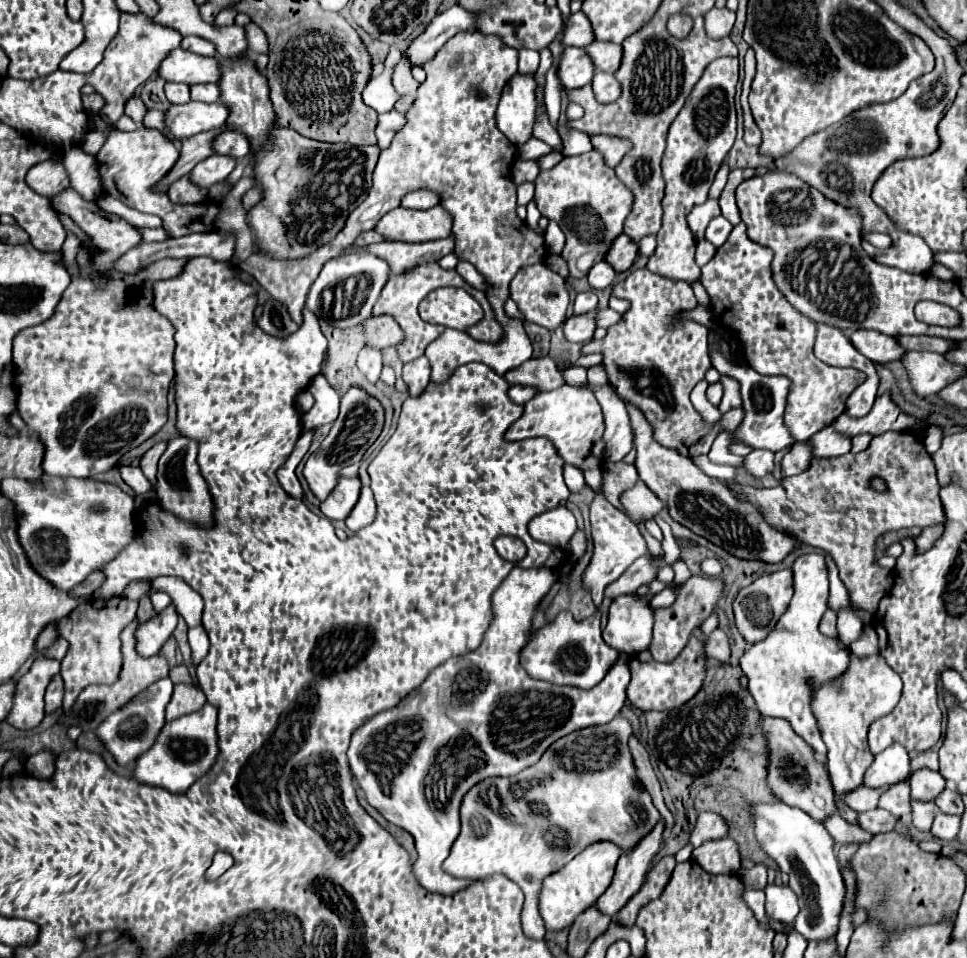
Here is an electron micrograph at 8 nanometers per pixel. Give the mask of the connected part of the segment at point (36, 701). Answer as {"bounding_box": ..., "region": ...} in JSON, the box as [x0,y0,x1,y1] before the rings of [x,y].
{"bounding_box":[6,658,60,730],"region":[[[36,658],[30,672],[18,680],[14,708],[6,718],[8,724],[21,730],[37,727],[45,716],[44,695],[54,674],[60,672],[58,660]]]}

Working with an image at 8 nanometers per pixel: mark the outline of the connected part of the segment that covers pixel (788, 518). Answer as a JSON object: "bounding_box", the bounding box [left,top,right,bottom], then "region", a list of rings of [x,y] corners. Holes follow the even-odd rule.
{"bounding_box":[728,430,946,614],"region":[[[916,430],[878,434],[872,438],[872,444],[858,454],[848,452],[834,458],[812,458],[808,470],[784,478],[772,490],[756,490],[740,484],[728,486],[758,506],[776,528],[790,532],[804,544],[830,552],[850,592],[850,602],[868,614],[876,612],[878,602],[894,584],[892,570],[876,564],[876,540],[886,532],[902,528],[944,524],[946,518],[938,496],[940,484],[936,468],[934,464],[926,464],[926,446]],[[874,478],[884,480],[884,492],[872,488]]]}

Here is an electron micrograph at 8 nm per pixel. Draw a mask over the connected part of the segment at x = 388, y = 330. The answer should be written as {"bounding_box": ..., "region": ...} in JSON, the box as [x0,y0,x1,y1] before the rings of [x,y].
{"bounding_box":[366,316,404,348],"region":[[[374,316],[366,320],[366,344],[374,344],[378,348],[398,346],[404,340],[402,328],[396,324],[392,316]]]}

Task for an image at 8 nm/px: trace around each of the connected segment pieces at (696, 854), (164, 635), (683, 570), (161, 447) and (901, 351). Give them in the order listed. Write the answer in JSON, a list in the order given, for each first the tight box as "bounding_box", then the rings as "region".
[{"bounding_box":[692,838,740,874],"region":[[[732,838],[706,842],[692,852],[692,859],[710,874],[734,874],[736,858],[740,858],[740,852]]]},{"bounding_box":[136,606,178,658],"region":[[[168,606],[164,612],[156,614],[144,624],[136,628],[136,652],[142,658],[150,658],[160,652],[162,644],[172,636],[178,622],[178,613],[175,606]]]},{"bounding_box":[672,562,692,588],"region":[[[676,562],[676,564],[672,564],[672,568],[674,568],[674,572],[676,572],[674,584],[680,588],[692,574],[690,574],[690,570],[688,570],[688,566],[686,566],[684,562]]]},{"bounding_box":[140,442,166,484],"region":[[[160,442],[160,444],[154,444],[142,458],[140,458],[140,468],[142,472],[148,476],[148,480],[152,484],[156,484],[156,466],[158,466],[158,460],[160,456],[164,454],[166,450],[166,442]]]},{"bounding_box":[850,330,908,364],"region":[[[856,330],[850,336],[852,344],[860,354],[864,354],[874,364],[886,364],[892,360],[902,360],[902,356],[908,352],[902,344],[898,344],[896,338],[890,338],[886,334],[878,334],[874,330]]]}]

